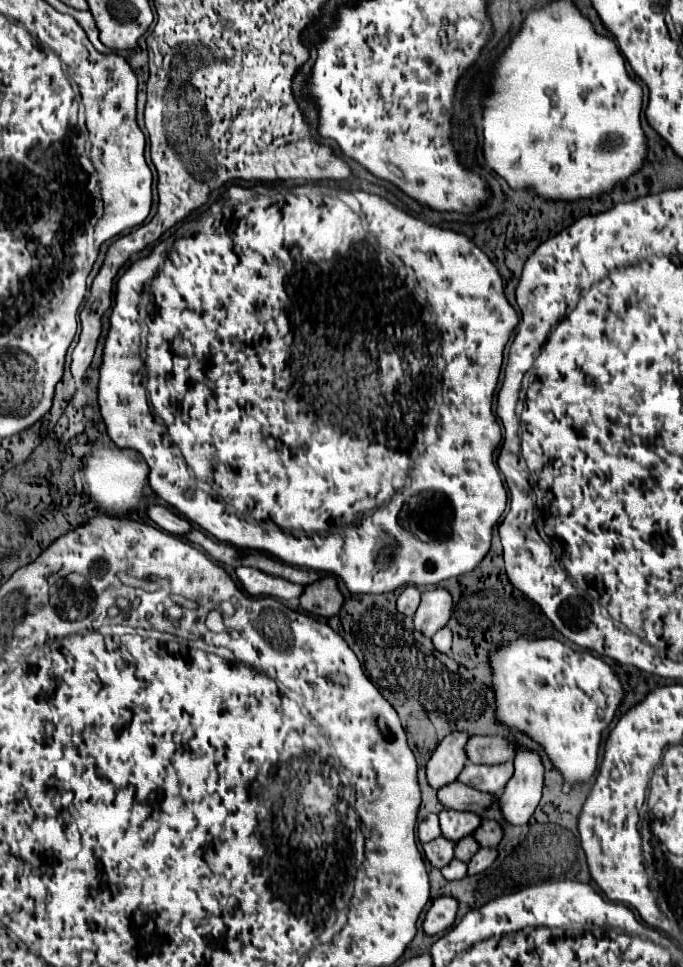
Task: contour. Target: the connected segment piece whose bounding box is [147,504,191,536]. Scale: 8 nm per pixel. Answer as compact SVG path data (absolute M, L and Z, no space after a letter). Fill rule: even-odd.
M149 504L147 506L147 516L149 520L153 520L155 526L159 526L161 530L175 534L175 536L183 536L185 532L191 530L191 524L187 520L183 520L181 516L173 514L171 510L167 510L165 506L157 506L157 504Z

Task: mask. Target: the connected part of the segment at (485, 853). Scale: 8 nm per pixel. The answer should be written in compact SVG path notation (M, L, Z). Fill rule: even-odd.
M481 848L471 860L469 860L469 864L467 864L467 874L469 876L473 876L473 874L479 874L479 872L483 872L485 868L489 868L491 864L493 864L493 860L497 858L497 850L493 850L493 848Z

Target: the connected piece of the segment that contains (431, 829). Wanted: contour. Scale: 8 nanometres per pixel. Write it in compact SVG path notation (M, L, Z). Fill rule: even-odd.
M429 814L417 828L417 836L421 842L431 842L435 838L441 836L441 828L439 828L439 820L437 814Z

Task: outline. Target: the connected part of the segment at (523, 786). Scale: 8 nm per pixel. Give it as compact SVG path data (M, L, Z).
M519 752L513 760L515 772L497 798L507 824L523 826L533 816L543 790L543 764L535 752Z

